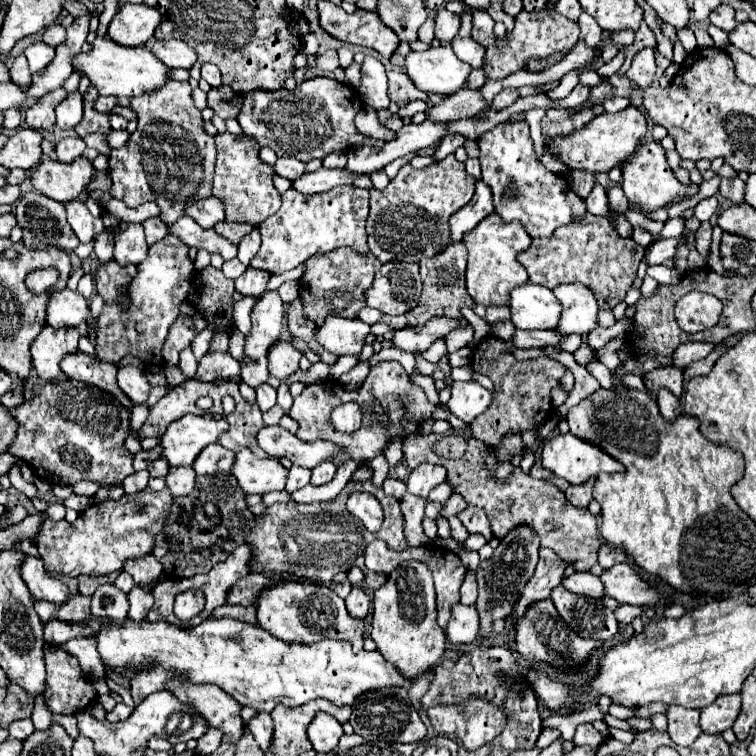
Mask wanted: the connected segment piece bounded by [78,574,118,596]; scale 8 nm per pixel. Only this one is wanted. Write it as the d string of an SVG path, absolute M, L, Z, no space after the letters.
M108 574L108 576L80 576L78 578L78 594L92 596L98 586L102 586L106 582L114 582L116 576L118 574Z

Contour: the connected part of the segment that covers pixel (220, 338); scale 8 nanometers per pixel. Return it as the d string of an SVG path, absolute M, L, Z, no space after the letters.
M206 266L204 270L196 272L196 276L192 278L192 288L188 294L188 302L200 312L200 316L206 320L206 326L214 330L214 336L210 340L210 352L228 352L228 342L230 336L234 332L234 298L232 294L236 292L234 288L234 280L226 278L222 274L222 270L214 268L214 266Z

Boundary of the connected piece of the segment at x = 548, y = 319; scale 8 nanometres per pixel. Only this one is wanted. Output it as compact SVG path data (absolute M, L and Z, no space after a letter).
M524 284L510 292L512 324L520 330L548 330L560 322L560 302L550 288Z

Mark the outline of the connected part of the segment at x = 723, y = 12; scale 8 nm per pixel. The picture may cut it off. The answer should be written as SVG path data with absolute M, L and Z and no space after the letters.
M720 4L712 16L710 16L710 22L726 32L732 32L732 28L736 28L736 18L734 18L734 8L728 6L728 4Z

